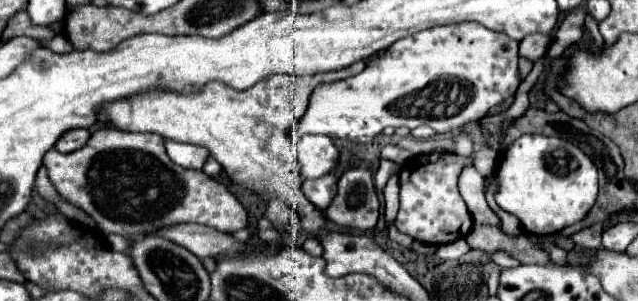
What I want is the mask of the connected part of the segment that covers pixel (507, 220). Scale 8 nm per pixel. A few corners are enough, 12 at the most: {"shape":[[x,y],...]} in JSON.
{"shape":[[497,175],[491,176],[486,200],[509,235],[522,233],[519,220],[501,209],[494,195],[498,190]]}

